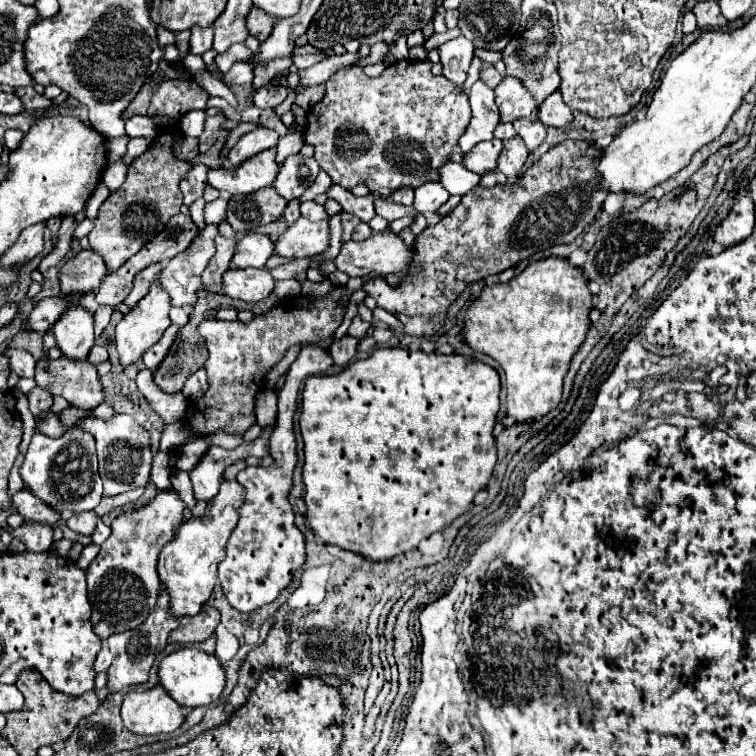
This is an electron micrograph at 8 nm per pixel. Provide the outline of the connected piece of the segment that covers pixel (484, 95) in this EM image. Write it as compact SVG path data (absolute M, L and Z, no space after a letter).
M476 81L470 87L470 107L472 107L472 119L464 135L460 137L462 153L468 153L480 141L492 139L494 129L500 123L498 107L494 103L494 91L482 81Z

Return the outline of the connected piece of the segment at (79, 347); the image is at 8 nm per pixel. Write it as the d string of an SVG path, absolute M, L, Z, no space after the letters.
M72 303L52 325L52 333L64 357L84 361L94 345L94 315Z

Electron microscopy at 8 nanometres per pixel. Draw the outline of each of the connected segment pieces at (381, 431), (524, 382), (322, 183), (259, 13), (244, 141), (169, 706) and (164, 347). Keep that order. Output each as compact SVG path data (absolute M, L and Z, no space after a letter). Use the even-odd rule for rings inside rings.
M376 349L370 357L366 359L360 359L360 361L354 361L350 363L344 371L336 373L336 375L314 375L314 377L308 377L306 379L306 385L304 385L304 393L302 393L302 413L300 413L300 433L302 433L302 439L304 439L304 467L302 467L302 479L304 479L304 487L306 487L306 493L304 493L304 503L306 503L306 521L310 525L310 529L324 541L324 543L330 543L330 545L338 545L340 549L346 549L346 551L352 551L352 553L360 553L362 557L366 559L376 559L376 561L388 561L392 559L394 555L398 553L406 553L414 547L418 547L418 543L426 537L430 537L432 533L436 531L442 531L448 523L452 523L456 517L460 517L470 505L472 505L472 499L478 491L482 491L492 475L492 469L496 465L496 443L494 443L494 437L492 437L492 429L494 429L494 423L496 423L496 413L498 413L498 407L500 407L500 401L498 401L498 395L500 395L500 379L498 379L498 373L496 369L492 369L490 365L482 363L482 361L476 361L476 359L468 359L464 361L464 355L442 355L442 353L424 353L424 351L410 351L410 349ZM398 533L408 533L408 541L398 541Z
M560 257L530 263L508 283L484 287L470 303L464 313L464 341L470 349L490 355L504 369L510 417L528 421L558 407L564 375L590 327L590 309L588 279Z
M321 168L314 183L300 197L300 202L313 200L316 195L326 193L332 184L330 176Z
M256 5L250 9L250 13L246 17L248 31L258 41L266 41L268 39L268 33L272 33L272 25L274 23L276 23L276 17L268 17L268 13L264 13L262 9L256 9Z
M258 127L254 131L244 133L238 139L238 143L230 149L228 159L234 167L238 167L240 163L250 159L252 155L256 155L256 153L268 149L268 147L276 147L276 143L278 143L278 133L276 131L266 129L266 127Z
M156 685L148 691L128 691L122 701L122 723L134 735L172 733L184 723L184 707Z
M170 325L170 329L162 335L162 339L160 339L156 345L152 345L152 347L144 353L142 361L144 361L144 365L146 365L150 371L154 371L154 369L160 365L160 361L166 357L166 353L168 353L170 345L172 345L172 343L174 343L174 339L176 339L178 329L180 329L178 325Z

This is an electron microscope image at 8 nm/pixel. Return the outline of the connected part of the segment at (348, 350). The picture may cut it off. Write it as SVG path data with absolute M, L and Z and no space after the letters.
M346 335L338 341L334 341L330 347L330 355L334 359L334 365L346 365L356 355L358 343L360 343L360 339L356 339L352 335Z

